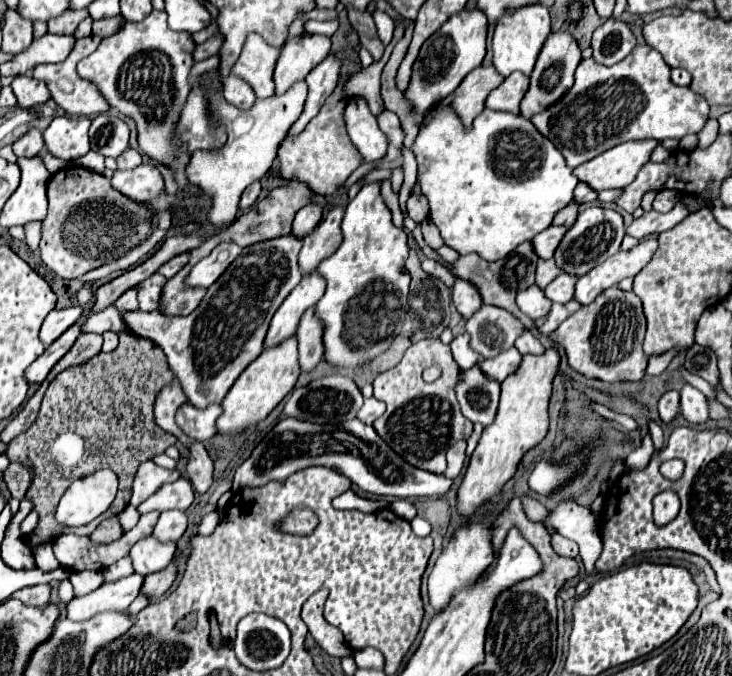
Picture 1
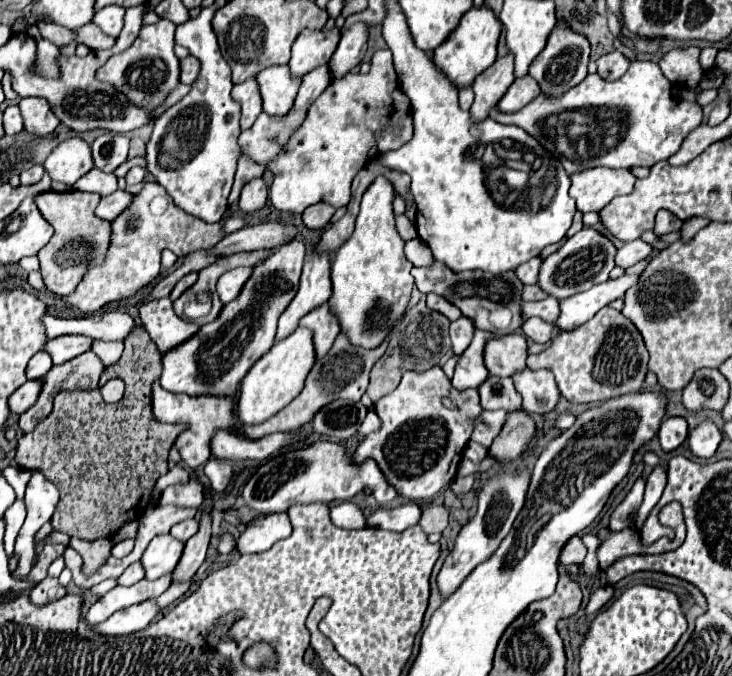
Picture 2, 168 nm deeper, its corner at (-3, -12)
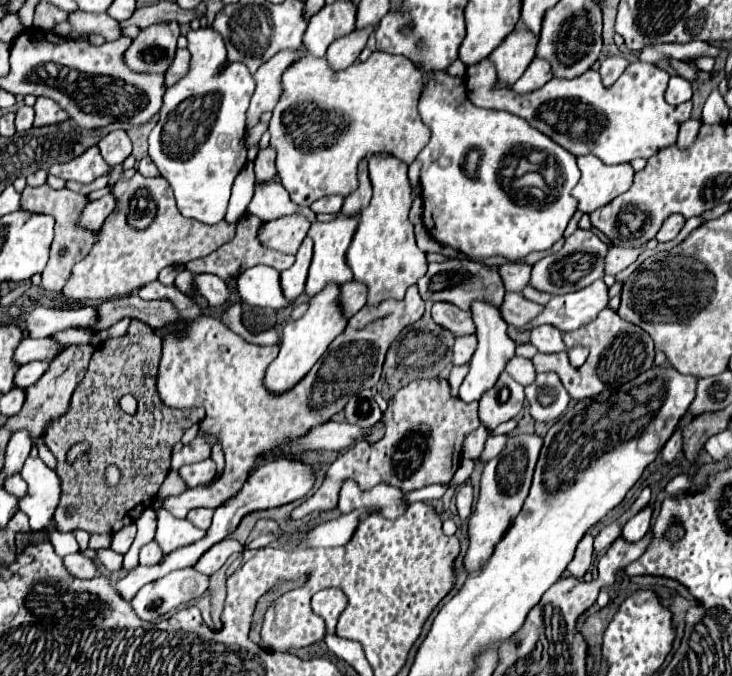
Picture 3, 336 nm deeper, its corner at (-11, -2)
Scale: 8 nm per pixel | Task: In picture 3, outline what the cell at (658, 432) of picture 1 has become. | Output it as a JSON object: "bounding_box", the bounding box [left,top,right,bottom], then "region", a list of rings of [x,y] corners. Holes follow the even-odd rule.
{"bounding_box":[623,504,653,542],"region":[[[649,504],[649,506],[645,506],[639,514],[635,514],[635,516],[625,524],[625,528],[623,528],[623,538],[629,540],[629,542],[641,540],[641,538],[647,534],[649,526],[651,526],[651,516],[653,516],[653,508],[651,508],[651,504]]]}

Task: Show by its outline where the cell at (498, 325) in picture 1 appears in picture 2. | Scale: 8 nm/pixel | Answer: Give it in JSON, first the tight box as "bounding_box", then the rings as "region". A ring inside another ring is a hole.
{"bounding_box":[485,334,527,376],"region":[[[505,334],[485,346],[485,364],[491,376],[513,376],[527,360],[527,340],[521,334]]]}

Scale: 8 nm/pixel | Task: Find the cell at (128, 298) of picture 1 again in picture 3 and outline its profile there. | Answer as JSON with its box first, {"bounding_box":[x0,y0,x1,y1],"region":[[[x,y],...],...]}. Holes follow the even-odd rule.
{"bounding_box":[187,214,295,280],"region":[[[251,214],[241,216],[241,218],[239,218],[239,224],[237,224],[237,234],[235,234],[235,238],[229,240],[227,244],[219,246],[219,248],[217,248],[215,252],[211,252],[209,256],[191,260],[191,262],[187,264],[187,270],[189,270],[191,274],[201,274],[201,272],[217,274],[217,276],[221,276],[223,280],[227,280],[227,274],[231,274],[231,276],[237,278],[239,272],[243,272],[243,270],[247,270],[247,268],[251,268],[251,266],[257,266],[257,264],[267,264],[267,266],[271,266],[271,268],[275,268],[275,270],[285,270],[285,268],[289,268],[289,266],[295,262],[295,256],[287,256],[287,254],[281,254],[281,252],[263,248],[263,246],[259,244],[259,240],[257,240],[257,228],[259,228],[259,226],[261,226],[261,220],[259,220],[259,218],[255,218],[255,216],[251,216]]]}

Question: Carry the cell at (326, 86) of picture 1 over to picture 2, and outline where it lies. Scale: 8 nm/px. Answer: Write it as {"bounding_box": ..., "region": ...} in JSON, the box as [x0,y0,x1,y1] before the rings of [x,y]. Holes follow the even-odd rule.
{"bounding_box":[329,22,369,80],"region":[[[355,22],[343,32],[341,42],[329,62],[335,80],[343,78],[349,70],[361,64],[367,52],[367,40],[369,40],[369,26],[365,22]]]}

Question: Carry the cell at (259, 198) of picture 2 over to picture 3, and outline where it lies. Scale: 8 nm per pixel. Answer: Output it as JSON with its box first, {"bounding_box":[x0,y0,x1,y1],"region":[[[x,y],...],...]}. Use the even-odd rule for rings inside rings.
{"bounding_box":[255,148,277,182],"region":[[[265,148],[265,150],[259,150],[257,158],[255,158],[255,178],[257,182],[269,182],[273,180],[277,174],[275,170],[275,150],[271,148]]]}

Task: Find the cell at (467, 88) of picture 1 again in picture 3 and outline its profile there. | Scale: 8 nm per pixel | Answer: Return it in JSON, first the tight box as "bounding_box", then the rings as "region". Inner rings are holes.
{"bounding_box":[489,30,537,86],"region":[[[529,30],[511,32],[503,40],[503,44],[489,54],[489,60],[493,62],[501,84],[513,86],[519,76],[523,76],[523,72],[535,58],[535,46],[537,38],[531,38]]]}

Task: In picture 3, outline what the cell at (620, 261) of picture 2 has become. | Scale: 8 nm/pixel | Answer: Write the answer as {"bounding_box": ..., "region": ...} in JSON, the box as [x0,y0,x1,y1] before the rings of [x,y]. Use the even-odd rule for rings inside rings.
{"bounding_box":[605,246,645,274],"region":[[[617,246],[611,248],[607,254],[607,270],[605,274],[619,274],[621,270],[625,270],[631,262],[637,260],[637,256],[645,250],[645,246],[633,246],[633,248],[625,248],[625,246]]]}

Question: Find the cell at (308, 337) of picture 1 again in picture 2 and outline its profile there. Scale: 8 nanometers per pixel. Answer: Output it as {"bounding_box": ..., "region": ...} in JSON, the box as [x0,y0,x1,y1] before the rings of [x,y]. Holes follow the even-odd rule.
{"bounding_box":[299,302,341,358],"region":[[[327,302],[317,306],[309,314],[305,314],[301,318],[299,326],[305,326],[305,328],[313,330],[313,342],[315,342],[317,358],[323,358],[331,350],[337,334],[341,332],[339,320],[335,320],[335,316],[331,316],[331,312],[327,308]]]}

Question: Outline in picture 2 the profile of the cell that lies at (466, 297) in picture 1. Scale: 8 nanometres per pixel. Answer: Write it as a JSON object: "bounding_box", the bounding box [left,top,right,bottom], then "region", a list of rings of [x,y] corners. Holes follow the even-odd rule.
{"bounding_box":[449,316,475,356],"region":[[[465,316],[451,322],[449,336],[451,336],[451,344],[453,344],[453,356],[461,356],[461,352],[471,344],[473,330],[475,330],[473,322],[469,318],[465,318]]]}

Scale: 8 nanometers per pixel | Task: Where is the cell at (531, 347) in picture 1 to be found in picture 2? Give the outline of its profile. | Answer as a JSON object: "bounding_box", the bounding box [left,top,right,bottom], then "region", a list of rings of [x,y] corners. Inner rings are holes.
{"bounding_box":[513,370,561,414],"region":[[[529,370],[513,376],[515,390],[523,398],[523,410],[527,414],[549,414],[555,410],[561,394],[555,384],[555,376],[549,370]]]}

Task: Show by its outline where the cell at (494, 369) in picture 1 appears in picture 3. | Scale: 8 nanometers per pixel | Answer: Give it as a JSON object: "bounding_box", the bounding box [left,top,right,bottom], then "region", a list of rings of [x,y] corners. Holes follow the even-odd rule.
{"bounding_box":[479,372,523,430],"region":[[[503,372],[495,386],[489,388],[479,400],[481,424],[493,430],[497,424],[511,420],[515,414],[521,412],[523,400],[523,386],[519,386],[519,382],[515,382],[507,372]]]}

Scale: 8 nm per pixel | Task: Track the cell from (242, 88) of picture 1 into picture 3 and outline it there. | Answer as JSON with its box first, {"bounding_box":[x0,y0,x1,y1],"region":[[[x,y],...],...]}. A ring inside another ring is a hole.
{"bounding_box":[247,50,301,128],"region":[[[283,50],[279,54],[275,54],[271,60],[267,60],[255,74],[255,94],[251,98],[251,106],[247,110],[247,128],[253,128],[259,122],[259,116],[267,110],[273,110],[277,100],[279,100],[279,74],[283,74],[283,70],[287,70],[287,66],[291,66],[291,62],[295,62],[295,58],[301,56],[301,50],[293,52],[293,50]]]}

